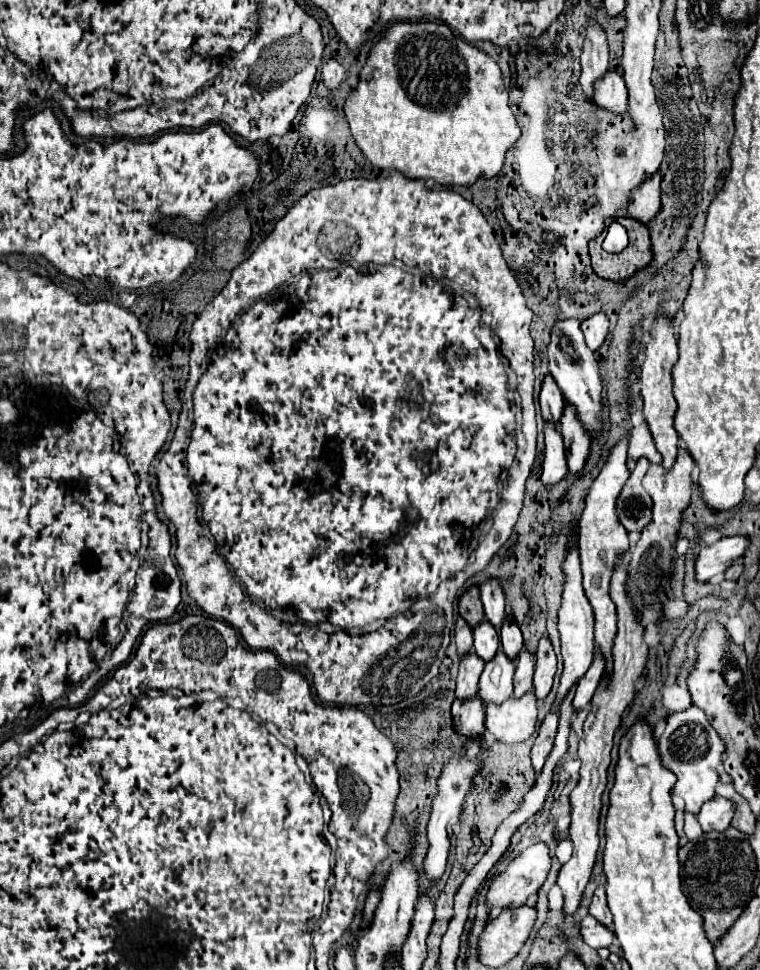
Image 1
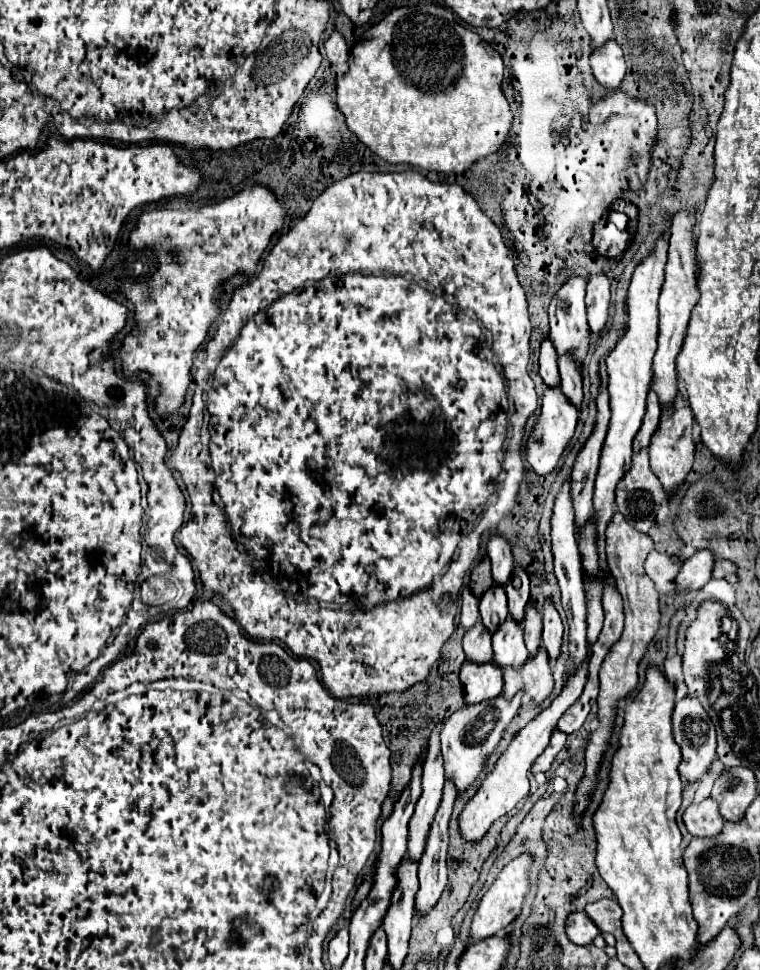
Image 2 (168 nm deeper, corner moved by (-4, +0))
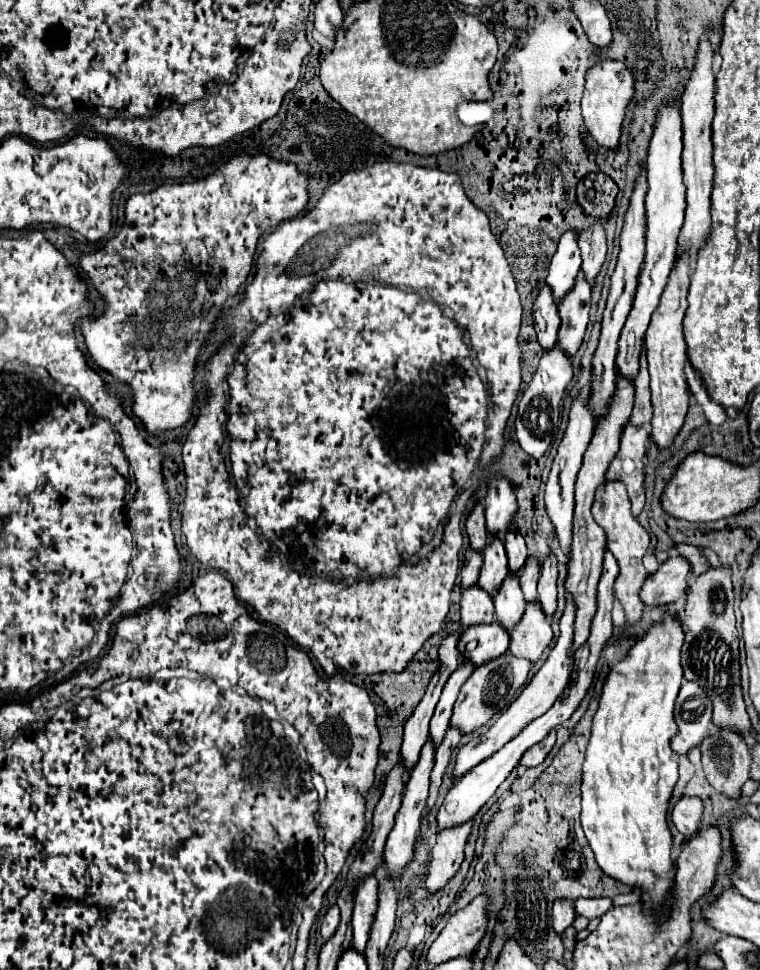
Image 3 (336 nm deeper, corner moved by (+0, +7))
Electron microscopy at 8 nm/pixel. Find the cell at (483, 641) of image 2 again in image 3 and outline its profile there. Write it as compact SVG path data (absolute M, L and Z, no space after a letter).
M470 587L462 593L462 609L460 609L460 623L464 629L472 625L486 625L494 623L494 603L492 599L482 593L478 587Z

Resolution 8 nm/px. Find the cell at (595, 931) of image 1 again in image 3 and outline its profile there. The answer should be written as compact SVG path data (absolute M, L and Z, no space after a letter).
M556 899L554 907L552 907L552 923L554 923L554 931L558 931L558 935L562 935L576 921L576 917L578 917L578 913L576 913L572 901Z

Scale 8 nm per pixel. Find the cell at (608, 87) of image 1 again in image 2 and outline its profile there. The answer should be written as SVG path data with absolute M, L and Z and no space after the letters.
M616 40L606 42L606 46L598 46L598 50L592 50L590 66L594 70L596 80L606 90L618 90L620 88L620 82L626 74L626 64L624 64L622 48L616 44Z

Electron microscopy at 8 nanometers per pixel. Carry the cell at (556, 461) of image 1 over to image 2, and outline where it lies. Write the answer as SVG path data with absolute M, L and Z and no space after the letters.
M546 386L540 414L536 416L534 422L528 424L530 428L528 428L528 440L526 440L526 460L530 462L530 466L536 474L546 476L548 472L552 472L558 466L560 456L566 450L566 444L574 436L578 414L580 414L578 408L570 406L570 402L566 402L566 396L562 394L560 386L554 386L554 388Z

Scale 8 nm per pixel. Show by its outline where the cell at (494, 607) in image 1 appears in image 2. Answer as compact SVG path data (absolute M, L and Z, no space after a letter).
M490 536L488 540L488 556L492 560L492 578L498 584L506 584L514 570L512 562L512 546L504 536Z

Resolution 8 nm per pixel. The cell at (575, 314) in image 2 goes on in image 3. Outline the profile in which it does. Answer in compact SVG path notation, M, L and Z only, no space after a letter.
M566 231L560 237L558 251L554 253L550 261L550 271L546 277L546 285L552 289L554 303L560 307L564 297L570 293L570 289L576 283L576 277L580 273L580 255L578 255L578 245L576 245L576 233Z

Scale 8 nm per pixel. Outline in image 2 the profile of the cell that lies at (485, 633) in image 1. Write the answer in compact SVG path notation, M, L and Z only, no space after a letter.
M490 586L486 594L480 598L480 618L484 626L494 632L508 616L508 606L506 606L506 590L504 586Z

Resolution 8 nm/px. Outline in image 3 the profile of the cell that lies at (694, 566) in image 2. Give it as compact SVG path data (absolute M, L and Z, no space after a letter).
M682 555L670 557L666 563L660 565L656 573L652 573L646 579L640 591L640 599L646 605L666 605L678 601L686 597L690 575L692 575L690 563L686 563Z

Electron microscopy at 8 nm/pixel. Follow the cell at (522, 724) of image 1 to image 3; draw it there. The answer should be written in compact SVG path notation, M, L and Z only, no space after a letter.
M526 605L522 623L518 623L514 631L510 631L508 651L514 657L528 659L534 665L542 657L550 641L552 641L552 629L546 615L542 615L540 605L534 605L534 607Z

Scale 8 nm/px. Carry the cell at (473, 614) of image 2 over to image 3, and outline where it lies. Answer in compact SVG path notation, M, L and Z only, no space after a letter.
M466 551L464 565L460 569L460 585L462 585L462 589L468 589L478 581L480 567L482 567L482 555L476 553L476 551Z

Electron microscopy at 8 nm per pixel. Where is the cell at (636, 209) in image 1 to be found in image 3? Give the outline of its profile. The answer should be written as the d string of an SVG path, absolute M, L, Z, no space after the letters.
M604 61L588 69L584 97L582 97L582 117L592 137L598 141L598 145L610 151L618 149L618 117L626 117L632 99L634 99L634 77L622 63Z

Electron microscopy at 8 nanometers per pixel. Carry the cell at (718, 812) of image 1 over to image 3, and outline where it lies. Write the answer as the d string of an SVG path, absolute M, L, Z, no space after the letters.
M682 797L672 811L672 821L680 833L692 837L702 825L704 803L700 797Z

